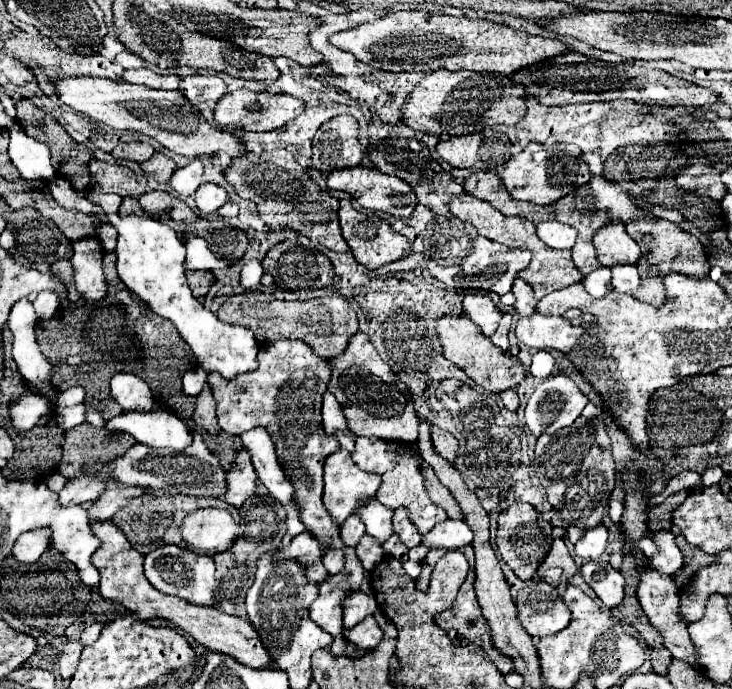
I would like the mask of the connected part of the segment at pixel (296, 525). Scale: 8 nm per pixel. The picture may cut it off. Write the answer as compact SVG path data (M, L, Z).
M257 427L253 431L247 431L239 435L243 445L249 449L255 473L259 481L269 489L269 493L281 501L287 509L287 535L281 541L281 547L287 545L295 535L305 531L305 525L299 519L299 509L293 503L293 483L285 477L281 471L281 465L277 463L277 455L273 451L273 443L269 439L269 433L263 427Z

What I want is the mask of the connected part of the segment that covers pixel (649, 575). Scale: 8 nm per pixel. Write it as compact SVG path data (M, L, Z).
M633 551L633 555L637 557L639 563L643 563L645 567L641 569L641 583L639 583L639 589L637 589L637 599L645 611L645 615L649 617L651 625L655 629L659 629L659 633L663 635L665 639L665 647L671 651L671 655L675 659L681 659L685 661L687 665L691 667L697 667L695 661L697 661L697 649L693 647L691 639L689 639L689 633L687 633L687 625L681 623L681 617L677 615L679 611L679 587L673 583L673 577L669 575L661 575L659 571L655 571L653 567L649 567L649 561L645 559L645 555L641 551Z

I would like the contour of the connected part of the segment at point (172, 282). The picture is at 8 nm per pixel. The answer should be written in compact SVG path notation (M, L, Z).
M77 191L85 197L89 197L91 203L95 203L103 208L109 222L117 231L117 271L121 281L135 293L139 295L157 315L173 321L181 337L187 341L191 347L193 355L197 357L199 365L211 373L217 371L225 379L235 379L241 373L249 373L257 369L257 353L259 353L259 343L253 335L253 331L241 327L241 325L229 325L217 319L211 311L207 311L193 295L185 279L183 271L183 261L185 261L185 247L177 239L177 233L147 215L129 215L129 217L119 217L112 208L117 208L117 201L121 205L121 197L117 194L105 194L97 191Z

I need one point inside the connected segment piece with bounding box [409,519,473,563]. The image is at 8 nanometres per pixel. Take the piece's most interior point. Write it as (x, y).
(452, 534)

